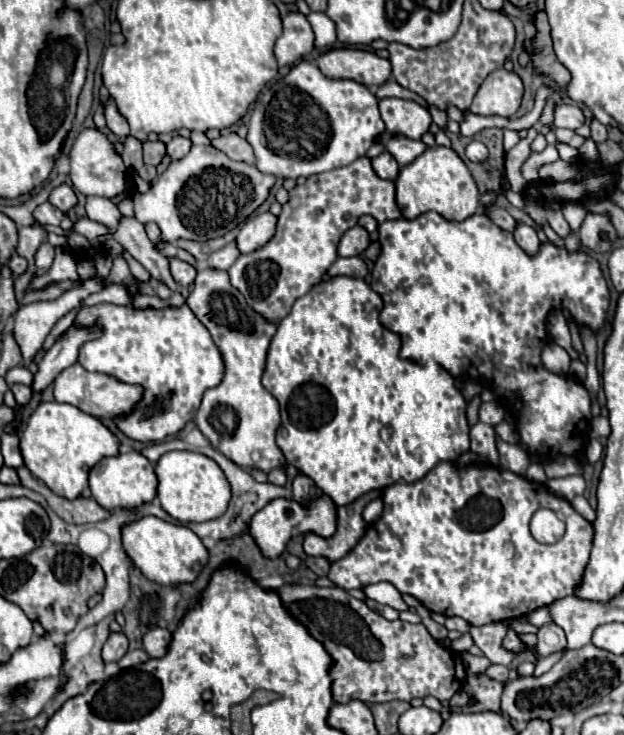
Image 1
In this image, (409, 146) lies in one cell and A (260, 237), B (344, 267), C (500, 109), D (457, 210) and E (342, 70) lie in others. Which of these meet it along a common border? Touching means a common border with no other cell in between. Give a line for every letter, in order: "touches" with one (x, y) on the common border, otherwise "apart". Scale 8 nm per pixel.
A: apart
B: apart
C: apart
D: touches (415, 159)
E: apart

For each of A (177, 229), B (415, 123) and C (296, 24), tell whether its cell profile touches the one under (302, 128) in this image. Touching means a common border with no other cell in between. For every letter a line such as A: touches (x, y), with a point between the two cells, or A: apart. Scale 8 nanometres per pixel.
A: touches (264, 172)
B: touches (381, 120)
C: touches (298, 61)

